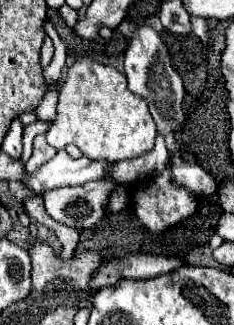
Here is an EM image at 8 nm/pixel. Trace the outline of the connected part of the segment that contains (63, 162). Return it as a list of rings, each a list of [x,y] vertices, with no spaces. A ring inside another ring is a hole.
[[[59,151],[49,163],[39,167],[33,175],[25,173],[23,185],[35,193],[45,193],[55,187],[83,185],[87,181],[97,181],[107,177],[109,161],[89,161],[87,157],[73,159],[67,151]]]

